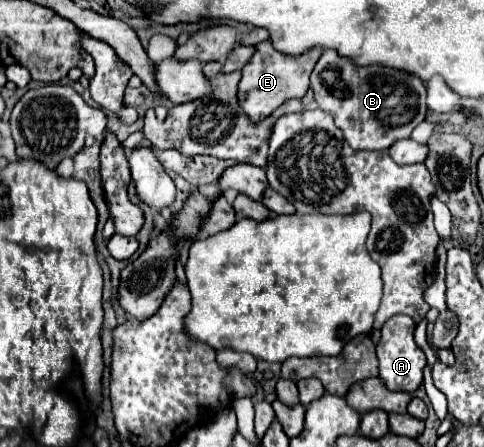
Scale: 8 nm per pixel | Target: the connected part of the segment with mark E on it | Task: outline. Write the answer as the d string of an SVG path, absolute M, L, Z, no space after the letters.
M264 40L256 46L256 54L250 58L248 66L242 70L242 80L238 86L238 104L252 122L268 118L278 106L290 98L302 98L308 90L308 76L322 54L320 46L310 48L300 56L288 56L278 52L270 40Z

